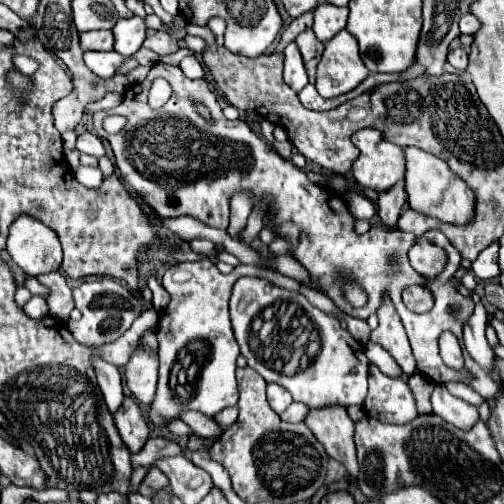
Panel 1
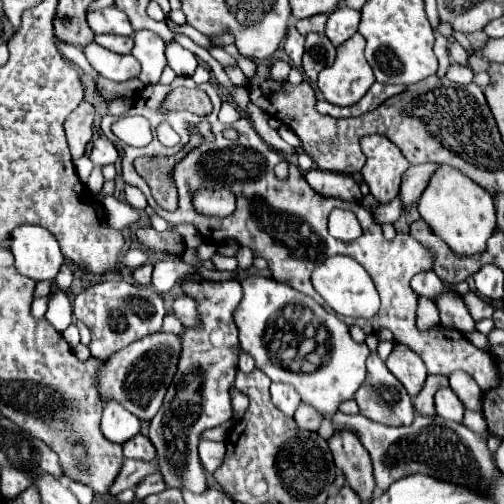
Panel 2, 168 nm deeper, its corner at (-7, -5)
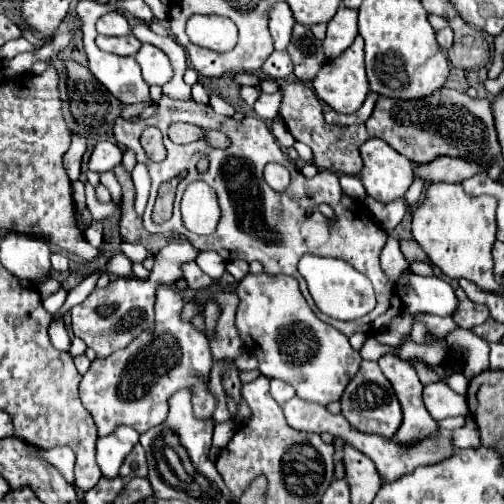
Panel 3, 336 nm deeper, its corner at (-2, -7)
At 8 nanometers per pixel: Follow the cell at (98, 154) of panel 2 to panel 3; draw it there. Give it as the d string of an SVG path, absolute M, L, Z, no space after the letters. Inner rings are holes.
M99 142L91 154L91 160L89 160L89 170L93 172L107 172L107 170L113 170L115 166L121 164L121 158L123 158L123 150L113 144L113 142Z

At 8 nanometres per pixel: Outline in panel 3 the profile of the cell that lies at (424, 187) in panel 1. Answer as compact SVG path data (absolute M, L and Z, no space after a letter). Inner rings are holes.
M431 184L427 200L413 214L413 238L429 260L449 278L467 278L485 292L503 294L493 274L491 248L495 244L495 210L493 196L467 196L461 184Z

